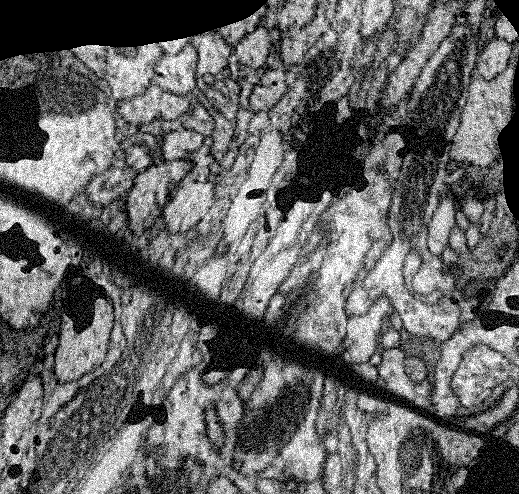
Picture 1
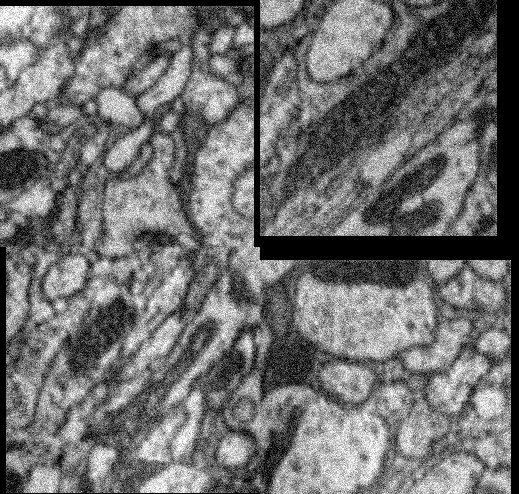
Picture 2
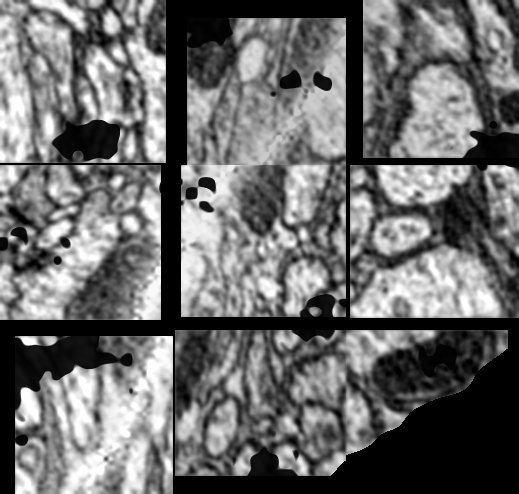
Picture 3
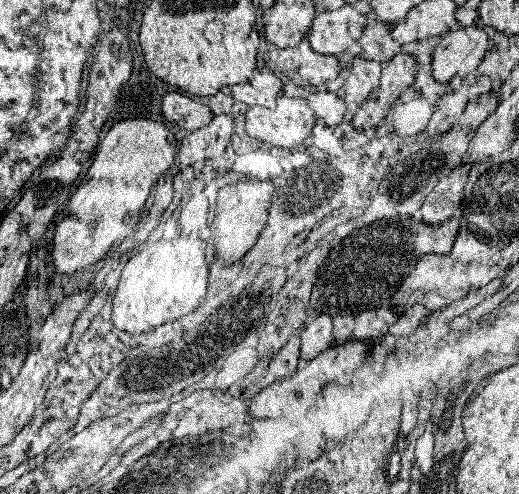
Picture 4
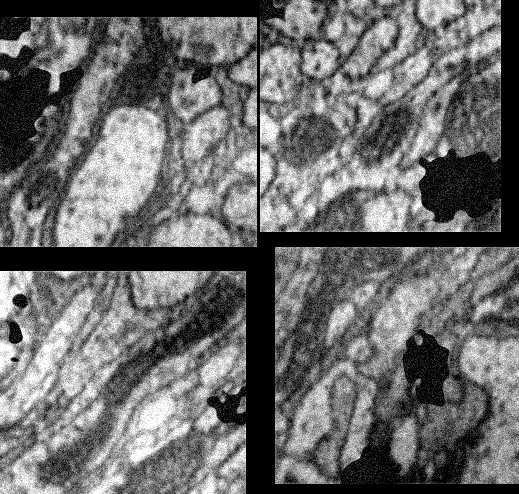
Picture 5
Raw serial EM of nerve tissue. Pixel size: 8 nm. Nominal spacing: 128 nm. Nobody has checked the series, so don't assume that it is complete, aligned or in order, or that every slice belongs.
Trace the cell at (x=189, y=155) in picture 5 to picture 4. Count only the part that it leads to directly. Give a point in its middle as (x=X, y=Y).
(x=208, y=142)

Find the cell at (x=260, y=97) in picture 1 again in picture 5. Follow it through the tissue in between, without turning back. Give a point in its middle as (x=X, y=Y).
(x=439, y=6)

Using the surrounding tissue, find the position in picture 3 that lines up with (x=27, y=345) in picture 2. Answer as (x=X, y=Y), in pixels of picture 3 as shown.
(x=244, y=335)

